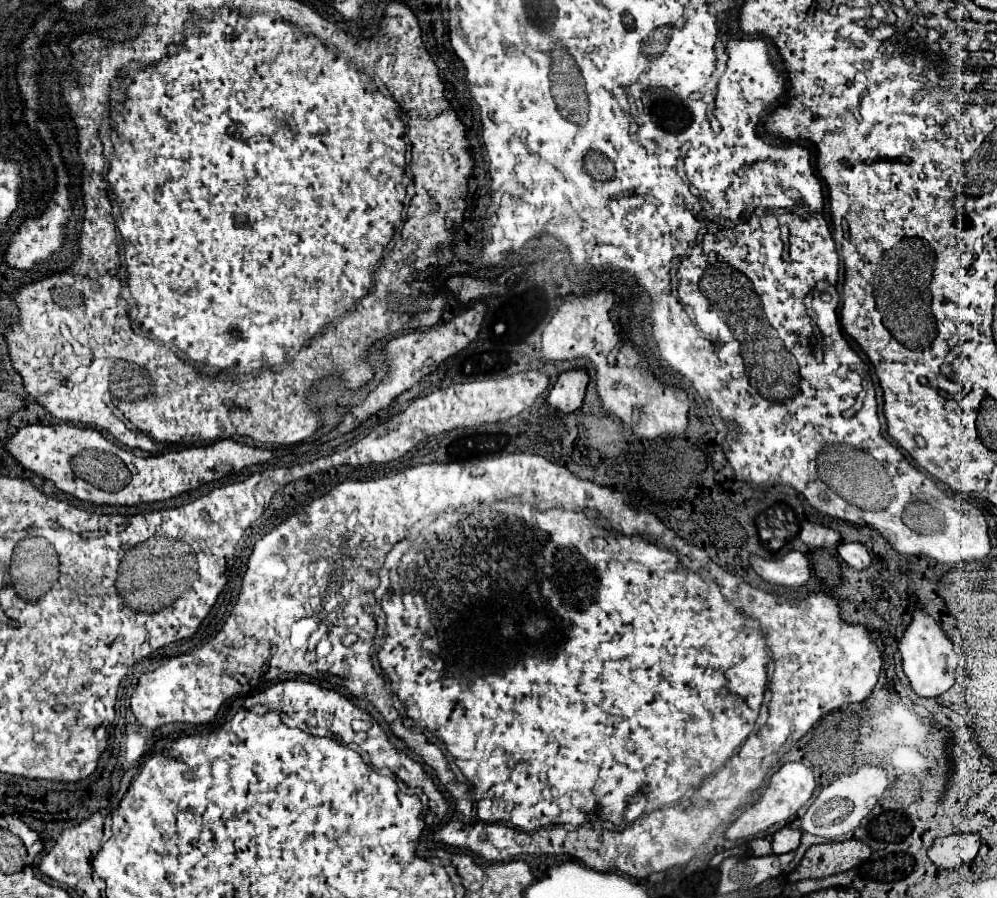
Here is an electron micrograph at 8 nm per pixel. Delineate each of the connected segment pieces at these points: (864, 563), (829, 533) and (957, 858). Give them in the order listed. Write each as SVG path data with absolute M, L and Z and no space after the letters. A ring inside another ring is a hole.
M851 542L851 544L841 544L839 546L839 554L841 558L855 570L865 570L871 564L871 556L865 550L863 544L859 542Z
M805 522L801 526L801 532L799 532L799 540L809 546L809 548L829 548L833 544L837 544L839 540L839 532L831 530L831 528L825 528L825 526L819 526L819 524L809 524Z
M953 834L947 838L937 838L929 848L929 860L943 870L953 870L963 864L971 864L979 850L979 834Z

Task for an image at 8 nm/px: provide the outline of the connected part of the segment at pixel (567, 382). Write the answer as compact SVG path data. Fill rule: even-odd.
M567 370L559 374L555 386L547 396L549 408L561 414L575 412L583 404L587 384L589 384L589 376L585 370Z

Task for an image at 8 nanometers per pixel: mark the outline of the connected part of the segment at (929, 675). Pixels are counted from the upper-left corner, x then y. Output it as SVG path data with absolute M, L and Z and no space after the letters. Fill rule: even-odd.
M923 612L913 614L913 622L899 640L899 652L903 658L903 672L911 682L911 688L921 698L935 698L947 692L957 678L957 652L945 632L935 624L935 620Z

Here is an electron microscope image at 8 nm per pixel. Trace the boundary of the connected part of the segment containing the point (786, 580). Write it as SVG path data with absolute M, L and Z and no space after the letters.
M789 552L781 560L763 560L751 556L751 566L763 580L789 588L803 586L811 576L809 560L801 552Z

